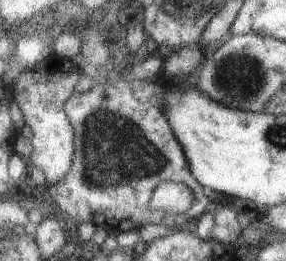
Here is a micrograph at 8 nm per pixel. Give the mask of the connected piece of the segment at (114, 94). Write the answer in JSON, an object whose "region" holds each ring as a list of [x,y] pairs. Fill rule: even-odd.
{"region":[[[121,79],[114,85],[96,83],[89,93],[74,95],[67,101],[66,111],[78,130],[77,153],[69,175],[59,185],[50,186],[49,193],[56,205],[69,214],[78,225],[94,223],[106,231],[114,231],[117,234],[131,229],[139,230],[150,223],[181,228],[181,225],[185,225],[191,219],[200,219],[209,209],[209,203],[199,202],[187,213],[179,213],[174,209],[157,211],[149,209],[155,190],[163,181],[185,183],[191,189],[195,189],[201,201],[207,199],[203,191],[205,187],[197,181],[191,171],[181,141],[175,135],[171,122],[167,119],[167,113],[163,113],[161,101],[165,99],[165,93],[167,86],[164,83],[159,85],[150,80]]]}

